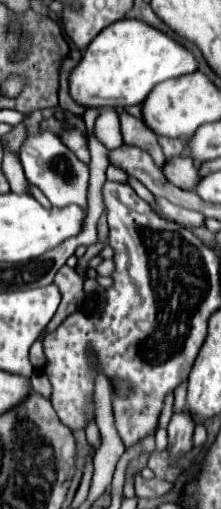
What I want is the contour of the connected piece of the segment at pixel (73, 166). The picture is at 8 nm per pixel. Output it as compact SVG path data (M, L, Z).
M52 131L30 133L18 153L20 153L20 161L22 161L28 183L40 187L40 191L48 197L52 205L66 207L70 203L76 203L86 207L88 167Z

